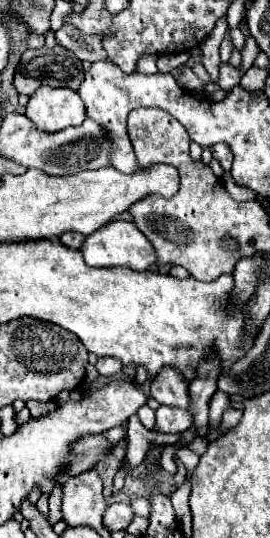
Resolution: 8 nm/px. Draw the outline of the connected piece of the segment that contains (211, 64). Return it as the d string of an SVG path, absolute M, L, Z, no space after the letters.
M222 17L222 19L218 19L218 23L212 29L210 37L200 45L203 54L202 64L208 71L210 77L212 77L212 81L218 79L218 65L220 65L218 49L220 49L222 39L226 37L226 31L228 31L228 21L226 21L226 17Z

